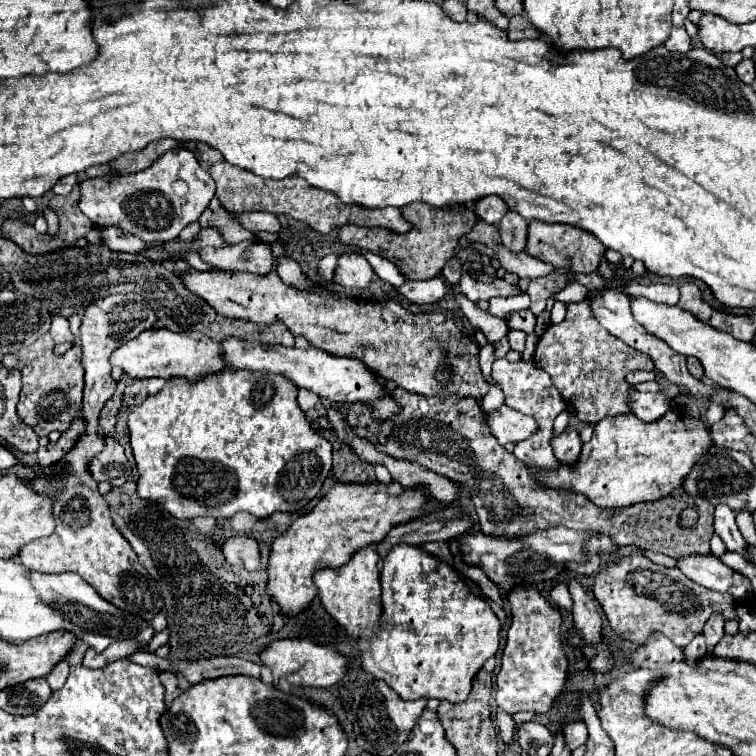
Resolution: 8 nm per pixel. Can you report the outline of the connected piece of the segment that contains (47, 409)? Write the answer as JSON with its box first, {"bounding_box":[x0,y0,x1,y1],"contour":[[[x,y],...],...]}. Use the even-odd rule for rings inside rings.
{"bounding_box":[3,335,83,437],"contour":[[[43,335],[35,341],[35,347],[29,347],[21,353],[7,355],[3,359],[5,365],[17,367],[23,373],[23,391],[17,403],[19,417],[41,437],[51,431],[63,433],[69,429],[71,419],[81,413],[83,401],[83,365],[81,365],[81,345],[75,343],[65,355],[53,353],[53,339]]]}

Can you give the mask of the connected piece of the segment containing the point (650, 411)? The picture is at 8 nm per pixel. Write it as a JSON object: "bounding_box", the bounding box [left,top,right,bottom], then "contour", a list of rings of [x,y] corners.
{"bounding_box":[629,391,669,423],"contour":[[[631,391],[629,395],[631,395],[629,397],[631,413],[637,415],[637,419],[641,419],[641,421],[647,421],[647,423],[657,421],[669,409],[669,399],[663,393],[639,393],[639,391]]]}

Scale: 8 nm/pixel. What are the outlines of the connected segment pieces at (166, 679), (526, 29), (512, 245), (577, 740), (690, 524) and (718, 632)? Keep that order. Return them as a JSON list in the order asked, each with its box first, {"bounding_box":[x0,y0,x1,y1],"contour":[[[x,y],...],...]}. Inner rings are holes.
[{"bounding_box":[159,673,177,709],"contour":[[[159,673],[159,679],[165,687],[165,709],[169,709],[169,705],[173,703],[173,699],[177,697],[175,691],[177,691],[177,679],[175,679],[175,673]]]},{"bounding_box":[509,15,541,41],"contour":[[[519,15],[519,17],[513,17],[511,23],[509,23],[509,39],[513,41],[519,41],[519,39],[531,39],[531,37],[541,37],[541,31],[535,29],[529,19],[525,15]]]},{"bounding_box":[499,211,527,253],"contour":[[[509,211],[499,223],[499,233],[501,233],[501,241],[507,249],[511,249],[513,253],[525,251],[527,221],[519,213]]]},{"bounding_box":[563,721,587,751],"contour":[[[573,721],[573,723],[569,723],[569,725],[563,729],[563,733],[565,733],[565,743],[569,745],[571,751],[577,749],[579,745],[585,745],[585,741],[587,741],[587,729],[585,729],[585,723],[583,723],[583,721]]]},{"bounding_box":[679,507,699,529],"contour":[[[687,507],[679,517],[679,527],[693,529],[697,525],[697,519],[699,519],[699,511],[695,507]]]},{"bounding_box":[703,615,725,655],"contour":[[[715,615],[715,617],[711,617],[711,619],[705,623],[703,635],[705,635],[705,643],[707,643],[707,655],[709,655],[709,653],[713,655],[715,645],[721,641],[721,637],[723,637],[723,625],[725,625],[725,621],[723,621],[721,615]]]}]

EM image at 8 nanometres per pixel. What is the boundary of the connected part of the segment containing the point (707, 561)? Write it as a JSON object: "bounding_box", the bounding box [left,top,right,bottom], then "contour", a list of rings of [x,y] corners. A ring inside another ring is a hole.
{"bounding_box":[677,555,751,601],"contour":[[[685,555],[677,561],[677,569],[707,589],[731,593],[737,601],[747,601],[751,595],[749,579],[743,573],[723,565],[715,555]]]}

